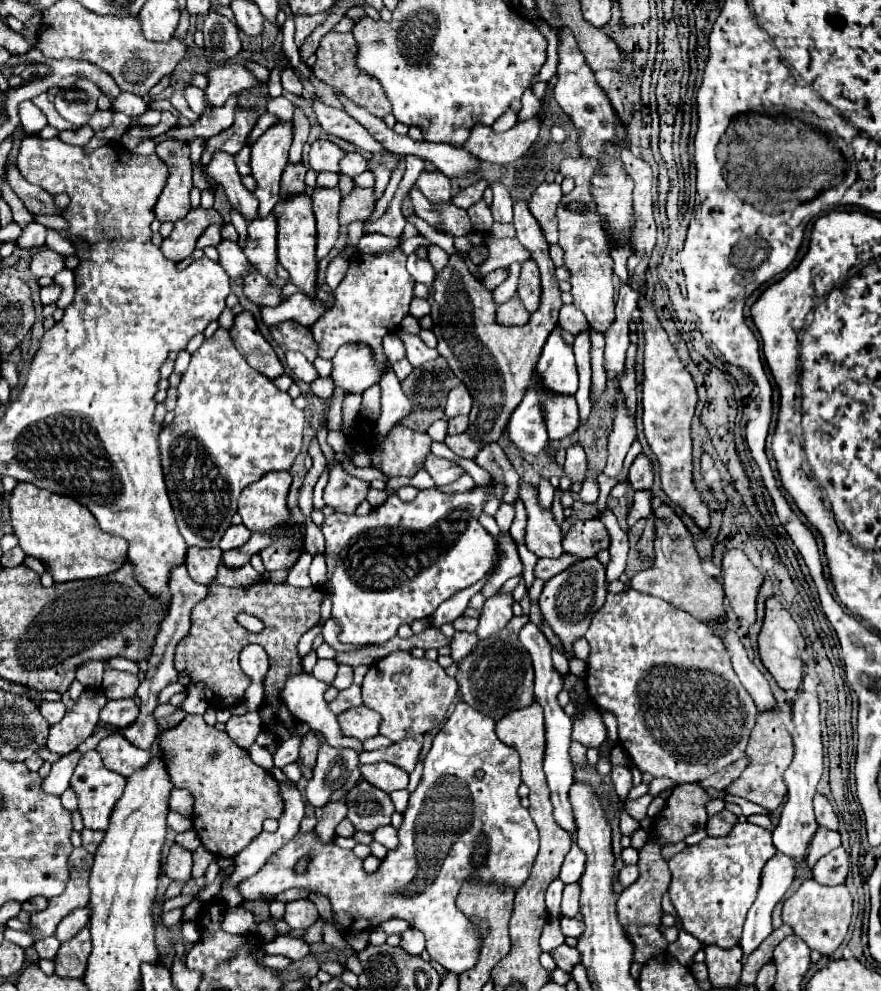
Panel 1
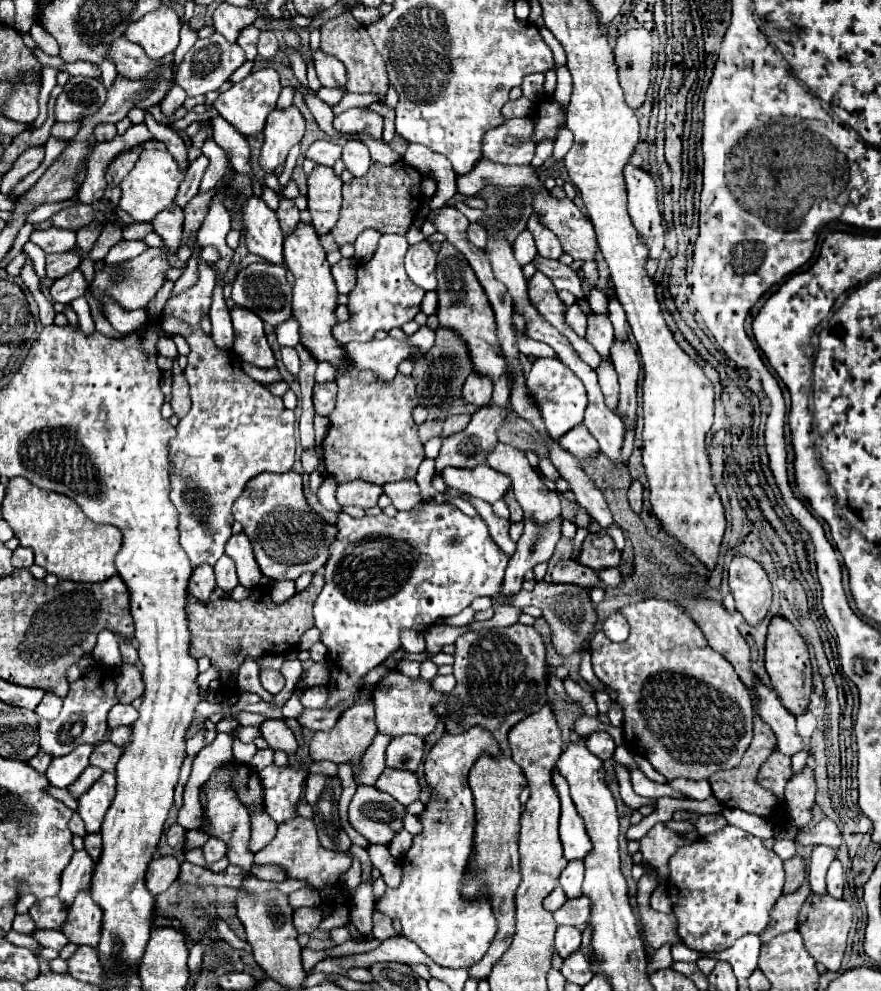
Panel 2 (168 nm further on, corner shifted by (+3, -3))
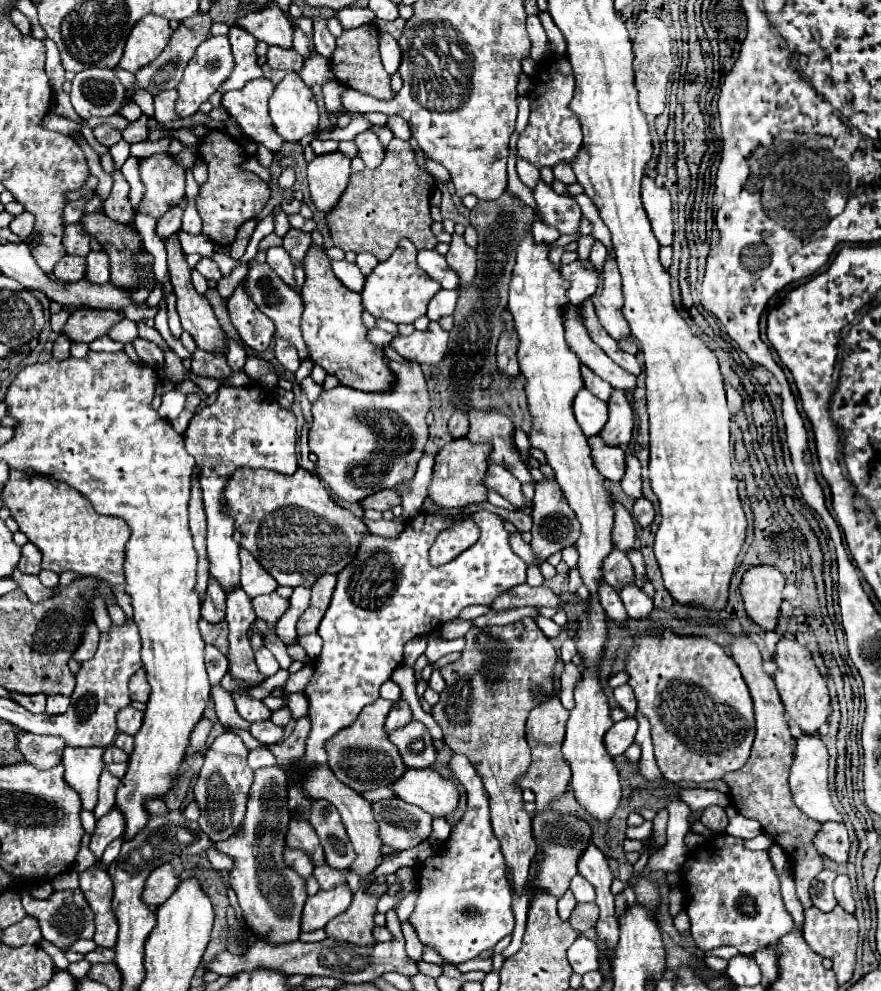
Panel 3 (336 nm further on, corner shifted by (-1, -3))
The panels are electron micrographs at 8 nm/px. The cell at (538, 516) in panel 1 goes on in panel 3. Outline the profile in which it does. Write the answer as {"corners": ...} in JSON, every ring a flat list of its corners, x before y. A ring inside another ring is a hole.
{"corners":[[472,408,468,410,468,418,470,418,470,432,466,438,470,442,490,444,492,446,490,460,494,464,500,464,506,470,510,470,522,484,534,482,528,468,520,460,518,452,512,448,514,424,506,414,502,414,496,408,490,408,490,410]]}

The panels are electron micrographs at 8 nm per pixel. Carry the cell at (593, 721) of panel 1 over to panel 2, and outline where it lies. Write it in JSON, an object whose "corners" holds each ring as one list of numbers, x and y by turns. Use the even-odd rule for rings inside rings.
{"corners":[[594,732,586,738,586,748,600,760,608,760,614,754,614,740,608,732]]}

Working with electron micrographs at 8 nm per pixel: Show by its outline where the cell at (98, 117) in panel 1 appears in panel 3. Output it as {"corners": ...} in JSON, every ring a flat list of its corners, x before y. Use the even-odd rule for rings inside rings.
{"corners":[[108,124,94,128,94,136,96,136,96,140,98,140,100,144,104,144,104,146,108,146,108,148,114,146,118,140,122,140,120,130,116,130,116,128,108,126]]}

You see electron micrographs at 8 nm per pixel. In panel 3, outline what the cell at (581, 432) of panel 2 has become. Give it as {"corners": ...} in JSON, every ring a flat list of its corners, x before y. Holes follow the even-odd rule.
{"corners":[[594,436,588,440,592,448,592,460,596,460,598,472,610,480,610,482,620,482,626,472,626,454,622,448,604,448,600,446,600,438]]}

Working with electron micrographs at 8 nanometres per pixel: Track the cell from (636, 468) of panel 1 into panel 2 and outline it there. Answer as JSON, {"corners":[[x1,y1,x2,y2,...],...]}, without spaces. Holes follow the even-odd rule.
{"corners":[[632,480,630,490,628,490,628,500,634,512,642,510,642,500,644,500,644,486,638,480]]}

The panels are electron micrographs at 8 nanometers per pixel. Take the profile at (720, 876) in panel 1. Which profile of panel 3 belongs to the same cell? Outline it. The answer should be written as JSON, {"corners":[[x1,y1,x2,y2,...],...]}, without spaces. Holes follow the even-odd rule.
{"corners":[[722,834,720,842,704,844,682,866,682,882,692,936,696,946,704,952,718,946,736,946,742,954,752,954,760,948,776,944,794,928,792,916,784,908,780,882,772,872,768,852,746,850,742,838]]}

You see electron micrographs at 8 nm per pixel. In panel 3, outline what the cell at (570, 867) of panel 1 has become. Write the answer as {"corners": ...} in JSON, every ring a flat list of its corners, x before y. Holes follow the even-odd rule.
{"corners":[[580,874,572,878,570,890,574,892,578,902,594,902,594,898,596,898,596,892,594,892,592,884,588,884,588,880,584,880,584,876,580,876]]}

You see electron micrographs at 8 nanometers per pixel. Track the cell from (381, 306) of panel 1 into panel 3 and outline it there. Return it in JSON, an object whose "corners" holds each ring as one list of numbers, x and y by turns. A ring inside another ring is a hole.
{"corners":[[400,240,398,248,394,250,392,258,386,262,380,262,374,272,366,278,366,286,362,290,362,302,364,308,374,318,386,318,394,324,412,324,418,316,426,314,426,306,430,298,440,290,440,284,436,286,436,280,432,280,418,264,416,264,416,246,410,240]]}

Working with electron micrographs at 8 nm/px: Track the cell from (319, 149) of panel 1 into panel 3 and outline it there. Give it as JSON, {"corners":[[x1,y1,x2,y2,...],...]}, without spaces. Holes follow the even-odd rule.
{"corners":[[312,140,310,146,312,146,312,150,314,150,318,156,330,154,330,152,336,152,336,150,338,150,338,142,334,142,334,140]]}

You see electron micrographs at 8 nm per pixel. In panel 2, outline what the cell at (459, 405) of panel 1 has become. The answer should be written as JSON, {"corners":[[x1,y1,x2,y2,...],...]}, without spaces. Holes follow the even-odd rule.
{"corners":[[470,374,462,386,462,398,466,404,484,406,492,396,492,382,488,378,480,378,478,374]]}

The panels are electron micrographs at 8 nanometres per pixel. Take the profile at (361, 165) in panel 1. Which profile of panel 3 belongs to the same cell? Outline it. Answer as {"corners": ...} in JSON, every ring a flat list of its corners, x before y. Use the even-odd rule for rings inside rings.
{"corners":[[366,130,362,134,358,134,354,138,356,146,358,146,358,156,364,160,366,168,376,168,380,166,380,162,384,160,384,152,386,148,380,144,378,136,372,130]]}

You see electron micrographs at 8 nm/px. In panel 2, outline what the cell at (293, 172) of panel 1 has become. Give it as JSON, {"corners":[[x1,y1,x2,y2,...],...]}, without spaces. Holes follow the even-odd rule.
{"corners":[[282,196,276,214,278,214,278,220,280,220,280,226,282,226,284,234,292,232,292,228,296,228,296,224,300,222,300,212,298,212,298,208,296,208,292,198]]}

